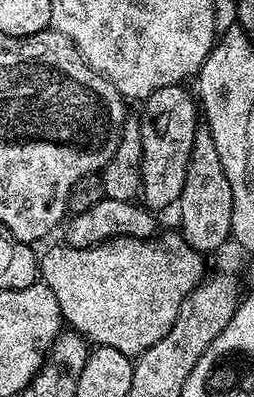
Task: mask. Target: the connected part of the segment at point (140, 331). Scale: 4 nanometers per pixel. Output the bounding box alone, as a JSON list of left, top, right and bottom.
[38,233,205,360]

